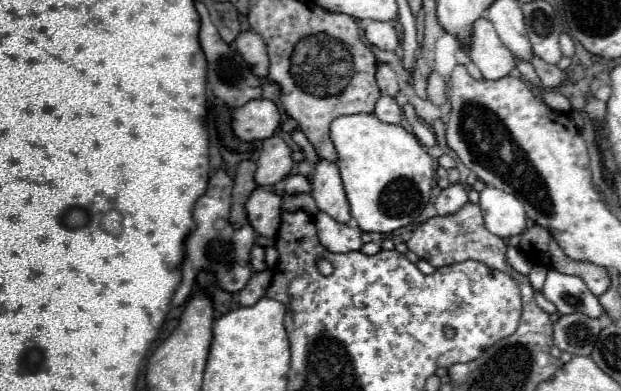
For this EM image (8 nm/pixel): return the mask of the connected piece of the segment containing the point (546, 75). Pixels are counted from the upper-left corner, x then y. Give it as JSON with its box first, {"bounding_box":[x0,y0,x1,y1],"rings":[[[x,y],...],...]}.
{"bounding_box":[530,55,564,87],"rings":[[[536,55],[530,59],[530,63],[532,63],[532,67],[534,67],[534,71],[540,77],[544,87],[558,87],[558,85],[562,85],[564,71],[560,71],[556,65],[548,65],[540,57],[536,57]]]}

